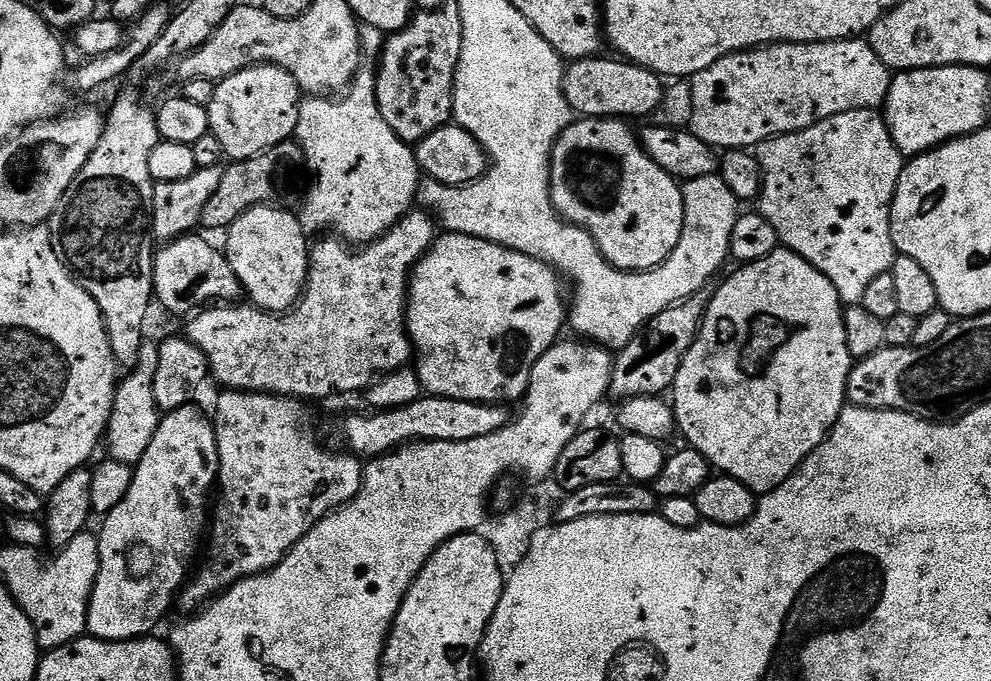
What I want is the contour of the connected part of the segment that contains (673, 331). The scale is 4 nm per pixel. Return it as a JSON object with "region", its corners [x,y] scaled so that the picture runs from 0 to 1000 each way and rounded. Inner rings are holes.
{"region":[[[701,429],[696,438],[668,455],[668,461],[655,470],[634,507],[621,518],[617,580],[622,580],[623,589],[635,587],[637,581],[670,581],[681,565],[684,543],[706,489],[711,451],[711,430]]]}

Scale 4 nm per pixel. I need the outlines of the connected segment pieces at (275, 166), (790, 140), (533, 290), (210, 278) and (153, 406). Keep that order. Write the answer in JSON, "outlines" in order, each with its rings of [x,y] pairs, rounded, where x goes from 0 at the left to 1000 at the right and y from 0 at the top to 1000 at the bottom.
{"outlines":[[[[288,209],[270,217],[264,226],[253,229],[247,235],[231,239],[226,247],[224,269],[220,279],[208,297],[208,308],[202,322],[203,330],[208,336],[222,335],[228,338],[244,314],[253,305],[263,302],[295,302],[295,298],[304,292],[309,276],[309,236],[307,222],[298,209]]],[[[867,159],[866,162],[858,162],[854,167],[842,167],[842,173],[834,173],[813,191],[805,191],[797,197],[782,200],[776,206],[770,206],[762,219],[761,228],[767,239],[767,254],[769,256],[765,310],[767,316],[773,320],[773,326],[777,326],[777,332],[781,332],[788,360],[794,364],[796,370],[808,376],[813,385],[817,385],[817,391],[825,395],[830,405],[838,408],[842,426],[846,426],[849,442],[853,448],[871,448],[872,433],[874,424],[878,420],[878,414],[882,414],[882,408],[886,408],[886,402],[899,399],[900,388],[904,383],[906,374],[898,344],[898,308],[900,307],[900,292],[904,283],[908,257],[914,239],[914,231],[903,213],[903,206],[899,200],[893,172],[883,159]]],[[[449,339],[447,344],[441,345],[439,358],[416,395],[410,448],[412,498],[415,499],[418,512],[418,545],[424,557],[425,571],[438,581],[449,581],[479,593],[513,596],[516,595],[516,587],[528,589],[533,580],[535,549],[539,543],[543,526],[547,526],[547,520],[551,520],[551,514],[555,514],[555,508],[566,498],[565,486],[571,482],[571,429],[565,424],[565,417],[567,419],[567,411],[560,394],[548,388],[543,379],[535,379],[523,367],[515,367],[506,358],[490,355],[481,347],[471,347],[461,341]]],[[[202,344],[182,347],[162,364],[165,366],[156,372],[153,389],[153,420],[160,451],[162,446],[163,451],[189,465],[195,455],[219,443],[238,443],[243,439],[242,411],[236,402],[229,374],[223,366],[221,370],[212,354],[205,352]]],[[[147,499],[140,520],[139,537],[128,548],[118,565],[112,614],[107,630],[107,658],[112,674],[124,681],[136,683],[142,675],[147,656],[154,648],[155,634],[160,623],[161,604],[155,584],[155,552],[159,543],[160,507]]]]}

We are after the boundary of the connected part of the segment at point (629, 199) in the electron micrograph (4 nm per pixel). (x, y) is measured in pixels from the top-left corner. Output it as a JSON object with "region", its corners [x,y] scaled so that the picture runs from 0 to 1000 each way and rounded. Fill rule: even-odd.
{"region":[[[585,173],[576,182],[557,213],[555,291],[561,313],[572,323],[573,327],[584,335],[590,335],[599,349],[603,367],[621,394],[626,394],[629,399],[655,399],[656,395],[663,394],[665,388],[672,385],[672,379],[676,379],[680,361],[684,361],[684,355],[688,349],[690,279],[687,266],[683,264],[681,258],[672,256],[672,250],[668,250],[668,244],[664,244],[664,238],[660,238],[660,232],[656,232],[656,226],[650,223],[650,213],[646,210],[643,189],[638,189],[634,182],[637,181],[630,173]]]}

